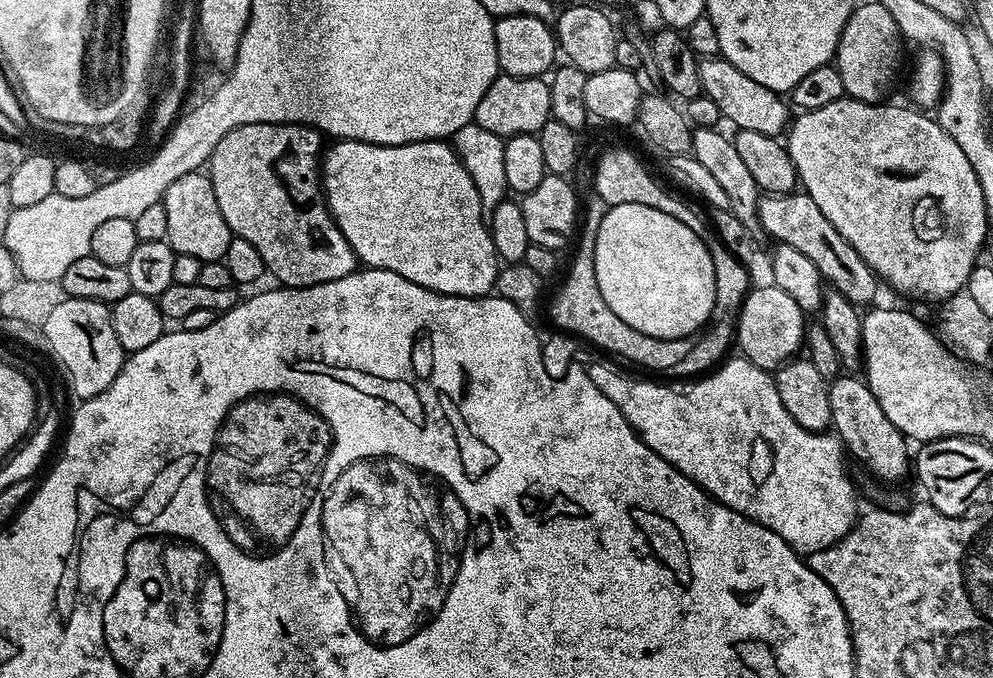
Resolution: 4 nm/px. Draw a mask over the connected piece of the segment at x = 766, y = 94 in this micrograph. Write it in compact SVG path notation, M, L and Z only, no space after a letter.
M710 56L699 61L700 66L700 90L701 93L729 120L736 124L739 130L758 130L758 134L779 137L789 127L790 115L788 108L790 104L781 93L774 90L766 90L738 70L730 61L723 56Z

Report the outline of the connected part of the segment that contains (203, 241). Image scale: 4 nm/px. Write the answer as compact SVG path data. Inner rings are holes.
M207 171L182 174L178 182L170 182L170 190L166 190L162 203L167 217L166 239L176 255L190 254L190 258L198 258L202 262L223 260L233 234L226 218L222 218L218 198L214 198L212 178Z

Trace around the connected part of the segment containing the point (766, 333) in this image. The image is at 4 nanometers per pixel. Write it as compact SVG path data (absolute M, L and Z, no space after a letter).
M752 288L740 305L738 336L743 359L765 370L775 370L793 359L803 347L806 314L781 288Z

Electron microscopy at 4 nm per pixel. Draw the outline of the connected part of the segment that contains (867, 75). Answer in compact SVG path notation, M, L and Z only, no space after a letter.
M879 2L857 3L842 30L842 38L836 47L834 66L842 74L845 97L867 104L879 104L892 88L900 72L900 59L904 56L906 41L900 35L898 22L894 22L890 10Z

